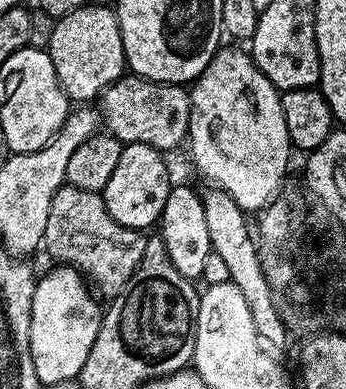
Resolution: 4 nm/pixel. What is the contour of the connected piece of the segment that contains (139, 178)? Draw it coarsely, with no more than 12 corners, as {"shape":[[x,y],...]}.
{"shape":[[128,143],[100,193],[121,227],[161,220],[167,156]]}

